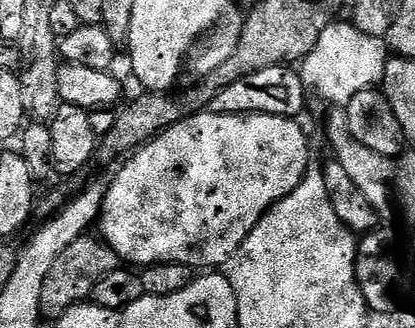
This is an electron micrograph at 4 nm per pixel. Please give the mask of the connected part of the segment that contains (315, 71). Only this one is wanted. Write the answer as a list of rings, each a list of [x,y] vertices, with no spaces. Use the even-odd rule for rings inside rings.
[[[338,20],[323,30],[319,43],[301,63],[299,73],[312,97],[341,108],[357,99],[360,93],[384,83],[388,59],[388,43],[384,39],[367,36],[351,22]]]

